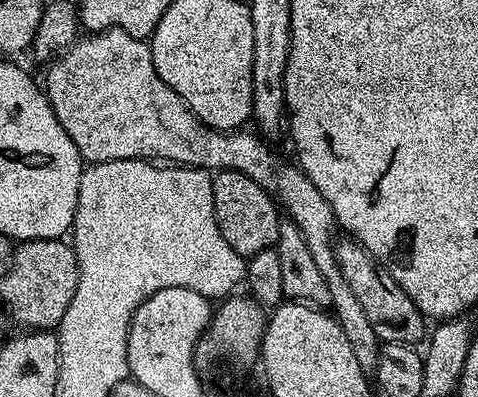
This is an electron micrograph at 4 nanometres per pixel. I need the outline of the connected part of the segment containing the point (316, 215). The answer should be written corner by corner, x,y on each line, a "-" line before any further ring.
111,27
107,31
87,33
76,38
75,42
51,65
51,72
47,75
47,83
45,82
47,99
51,103
51,108
55,110
57,121
61,121
65,133
70,135
73,145
77,145
77,149
88,164
103,163
106,159
145,159
166,161
168,164
184,167
202,167
211,173
240,171
253,181
257,181
261,189
265,189
268,195
274,197
285,210
286,216
301,229
305,245
308,246
309,253
312,254
313,261
316,262
317,269
320,270
321,277
325,278
329,288
330,310
343,327
349,345
353,345
353,357
357,357
357,365
361,365
364,375
374,376
381,341
377,333
373,333
373,325
369,325
369,316
366,315
361,301
357,301
353,289
349,287
344,274
341,273
335,253
335,236
333,237
333,229
335,230
336,226
335,214
332,213
325,197
322,197
303,171
293,165
287,167
271,155
270,149
266,147
268,144
258,134
250,135
247,129
219,131
202,123
189,110
187,102
173,89
169,89
165,81
161,81
153,65
150,42
133,37
122,31
120,27

